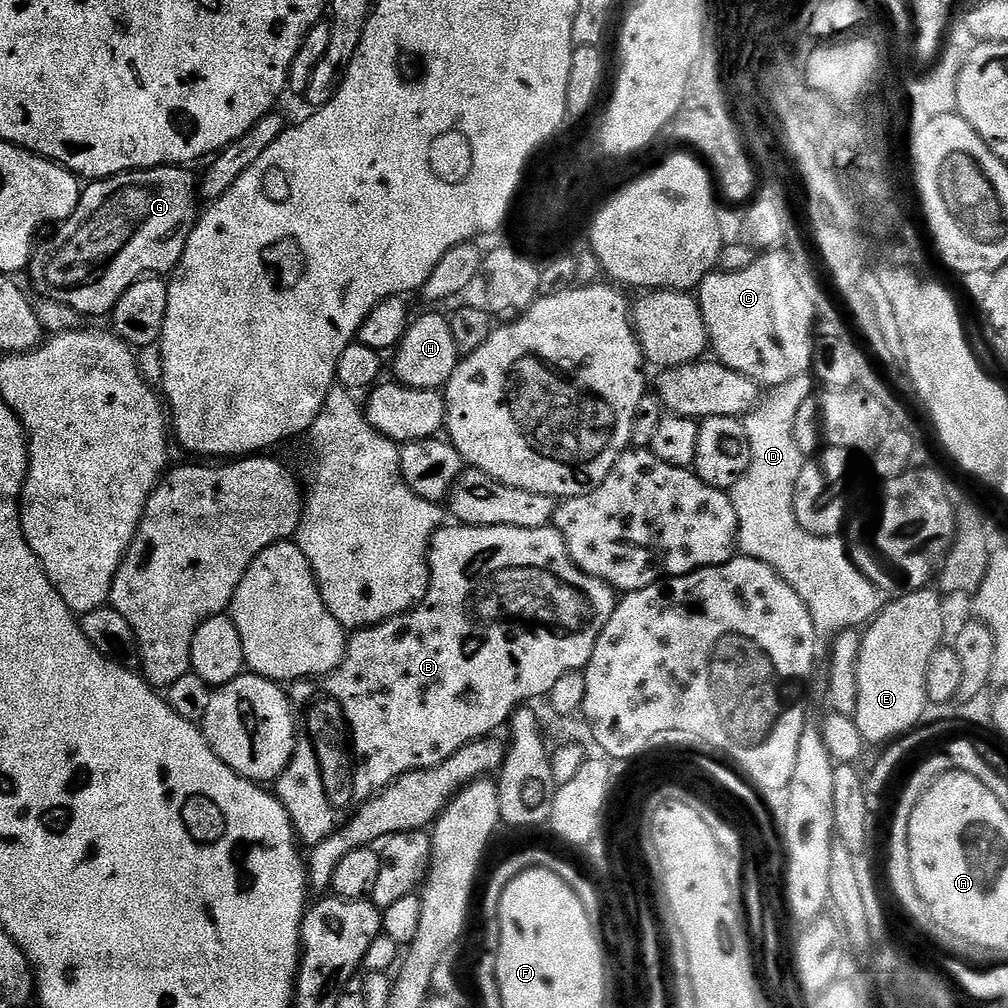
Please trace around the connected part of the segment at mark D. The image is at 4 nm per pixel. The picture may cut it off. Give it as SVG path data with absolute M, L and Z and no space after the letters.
M811 375L790 378L790 382L782 382L776 388L767 389L760 403L743 417L746 438L750 438L750 466L742 478L730 489L734 502L734 514L738 514L738 548L741 553L766 566L773 568L782 579L806 602L806 610L810 610L810 618L814 618L817 637L835 637L837 632L845 632L848 628L857 630L875 620L886 603L886 593L866 574L862 574L859 566L852 561L850 548L843 539L835 536L812 536L801 526L794 510L794 490L798 478L806 463L806 453L798 450L798 442L794 442L794 422L798 418L798 410L802 410L802 402L813 399Z

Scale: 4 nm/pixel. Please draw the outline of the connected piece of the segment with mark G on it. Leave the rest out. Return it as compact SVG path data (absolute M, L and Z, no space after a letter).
M187 167L142 168L139 172L123 172L105 180L89 183L80 193L80 201L67 220L55 229L56 237L44 260L40 254L30 261L30 284L46 300L64 303L81 317L107 317L116 304L134 286L134 282L153 274L168 274L186 250L186 242L198 219L198 180Z

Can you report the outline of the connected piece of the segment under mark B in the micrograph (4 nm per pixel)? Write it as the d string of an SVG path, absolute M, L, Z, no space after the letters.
M442 526L432 536L432 545L428 548L428 589L422 602L400 616L383 620L381 624L353 631L349 635L348 649L340 667L326 676L297 680L291 685L290 699L296 717L296 749L292 761L286 766L279 780L275 781L274 792L280 797L282 806L286 806L297 841L301 845L317 844L337 832L351 819L352 813L360 805L365 804L383 788L388 788L402 774L419 768L433 768L446 762L462 746L491 737L495 733L492 731L503 724L505 727L511 721L512 713L525 702L536 702L532 700L538 699L539 696L540 699L547 697L548 693L554 690L554 682L558 682L562 674L579 672L587 666L590 654L594 654L598 634L602 634L602 626L606 626L606 622L610 622L610 614L614 614L617 593L606 582L577 569L575 562L570 558L562 534L554 526L534 530L514 526L448 527Z

